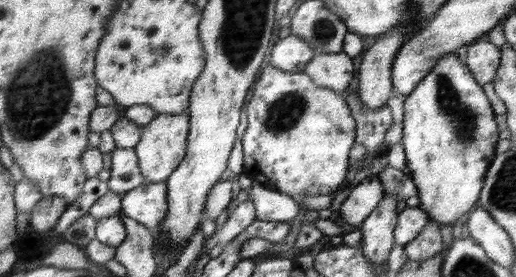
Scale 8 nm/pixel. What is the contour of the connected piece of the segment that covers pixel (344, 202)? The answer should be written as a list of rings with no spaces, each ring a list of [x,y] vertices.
[[[371,176],[362,180],[351,192],[343,195],[338,202],[342,221],[353,226],[361,225],[374,211],[384,194],[378,176]]]

